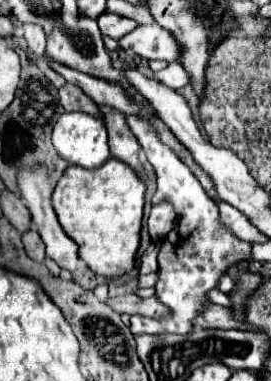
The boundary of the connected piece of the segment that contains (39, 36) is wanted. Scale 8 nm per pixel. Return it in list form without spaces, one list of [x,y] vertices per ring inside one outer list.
[[[23,24],[23,32],[25,32],[25,40],[29,44],[29,50],[33,54],[41,56],[45,52],[45,42],[47,42],[45,30],[37,24]]]

